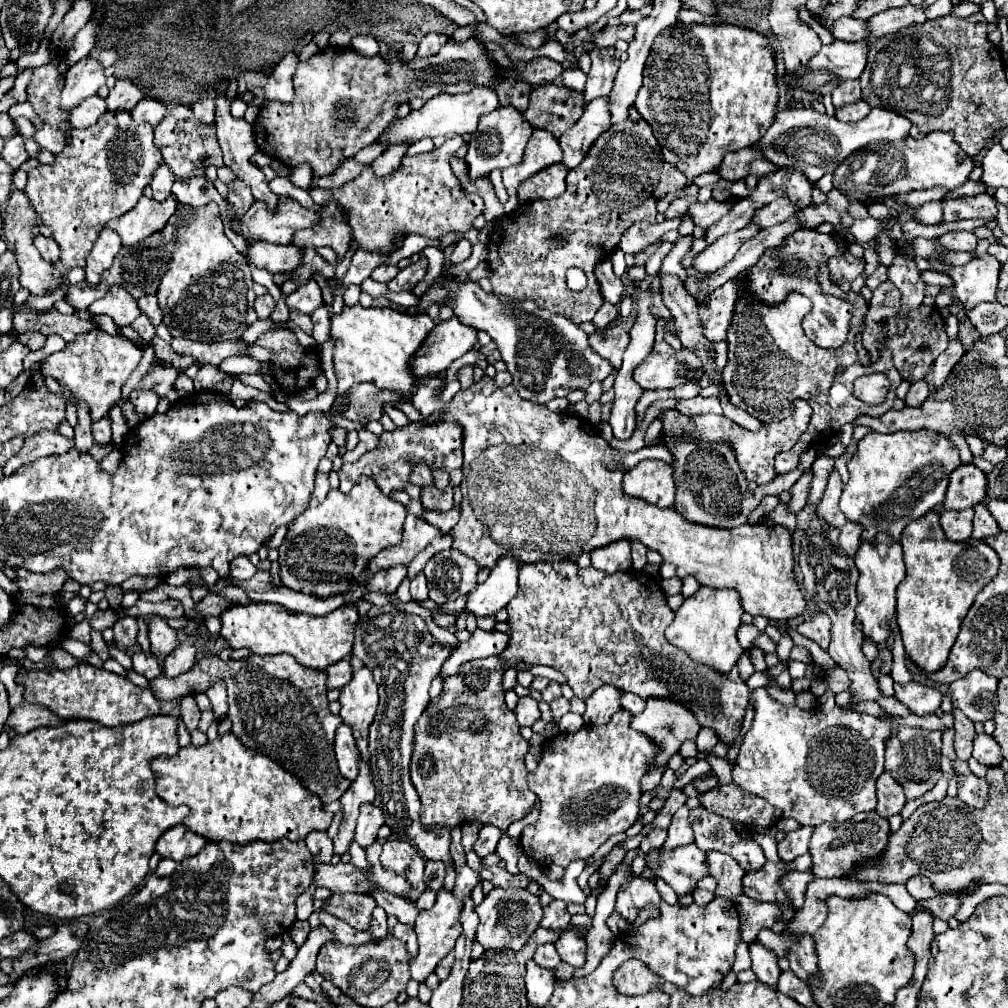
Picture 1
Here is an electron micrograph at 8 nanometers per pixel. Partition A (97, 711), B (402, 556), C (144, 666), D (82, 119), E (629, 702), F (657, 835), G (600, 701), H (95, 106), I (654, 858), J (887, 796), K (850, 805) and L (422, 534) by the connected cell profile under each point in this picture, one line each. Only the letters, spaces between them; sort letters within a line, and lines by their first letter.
A
B L
C
D H
E
F
G
I
J
K

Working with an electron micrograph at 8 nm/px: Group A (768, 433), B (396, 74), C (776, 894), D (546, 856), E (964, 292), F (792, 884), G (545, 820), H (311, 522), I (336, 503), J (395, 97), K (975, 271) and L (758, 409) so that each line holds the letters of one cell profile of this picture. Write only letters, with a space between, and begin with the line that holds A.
A
B J
C
D G
E K
F
H I
L

